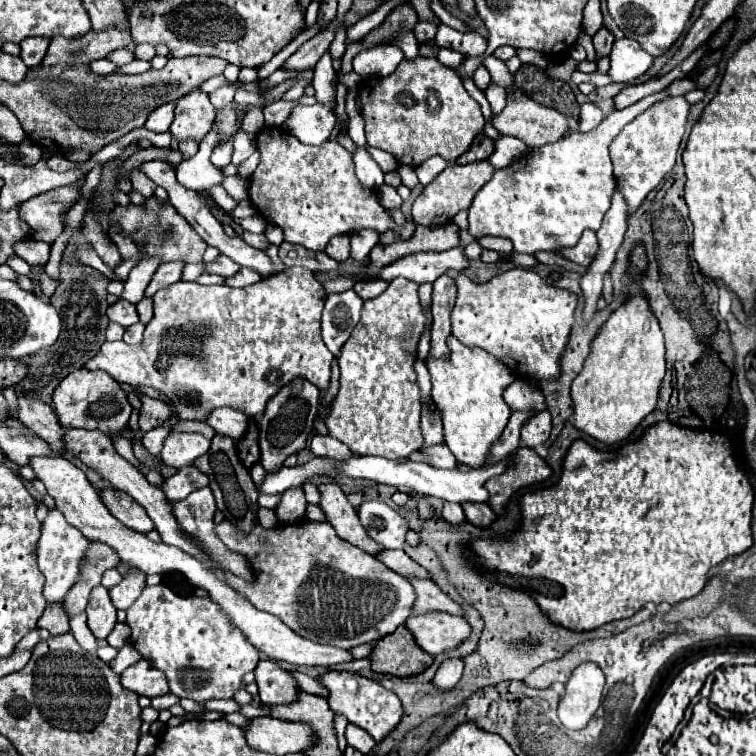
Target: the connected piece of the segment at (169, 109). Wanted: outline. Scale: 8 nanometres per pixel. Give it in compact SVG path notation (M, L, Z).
M166 103L162 107L158 107L156 111L152 111L152 115L148 117L146 121L146 127L154 133L164 133L170 129L172 121L174 121L174 109L176 109L176 103Z

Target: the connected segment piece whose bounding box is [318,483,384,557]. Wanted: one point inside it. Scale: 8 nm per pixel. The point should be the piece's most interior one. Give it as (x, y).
(341, 515)

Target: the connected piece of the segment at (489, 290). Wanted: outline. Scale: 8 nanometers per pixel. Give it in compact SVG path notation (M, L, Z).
M510 269L480 285L474 285L466 275L458 275L456 285L458 299L452 311L452 333L464 345L488 351L518 377L530 375L542 381L560 375L560 355L574 323L574 293L550 287L526 269Z

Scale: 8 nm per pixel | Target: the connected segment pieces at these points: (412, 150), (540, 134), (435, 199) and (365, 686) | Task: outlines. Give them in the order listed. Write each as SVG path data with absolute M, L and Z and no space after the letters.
M434 57L402 59L392 75L370 77L360 87L360 101L366 107L370 105L370 117L366 117L368 143L388 151L400 165L412 169L434 155L454 163L470 149L474 137L486 123L480 105L468 95L456 71Z
M530 99L508 101L504 111L492 117L492 123L498 133L514 135L530 149L560 141L570 131L566 115L550 107L542 107Z
M474 161L468 165L448 165L424 191L418 195L418 199L412 205L412 221L426 227L446 225L458 211L464 211L472 205L474 195L492 179L494 167L488 161Z
M330 671L330 673L322 675L320 681L330 689L328 703L330 703L332 711L336 715L344 715L350 723L368 731L376 743L380 743L386 735L390 735L398 727L398 723L404 715L402 703L394 691L388 691L380 683L366 679L358 673L346 673L346 671L334 673L334 671Z

